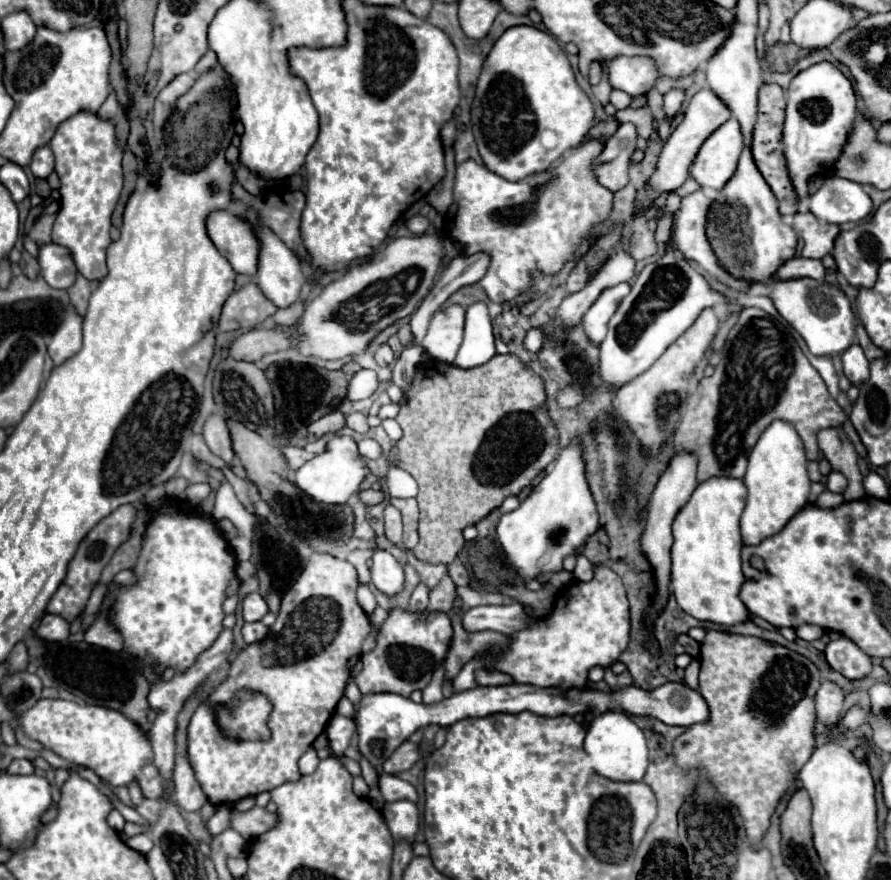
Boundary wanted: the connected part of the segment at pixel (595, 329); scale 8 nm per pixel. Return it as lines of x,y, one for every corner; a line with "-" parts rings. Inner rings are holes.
622,282
622,284
616,284
612,288
606,288
598,298
596,302
588,308
588,312
584,314
582,322
584,322
584,328
586,328
586,334
590,336
592,342
600,344
606,336
606,330
608,330
608,320
610,316
614,314
614,310
618,308
620,300
630,292
630,284
628,282

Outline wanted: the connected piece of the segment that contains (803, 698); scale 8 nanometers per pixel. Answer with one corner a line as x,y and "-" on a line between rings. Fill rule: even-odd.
708,630
706,640
702,642
700,664
702,664
702,668
700,668
700,694
706,698
706,702
710,706
710,720
704,724
690,726
682,736
678,736
678,740
674,740
674,758
678,760
680,768
686,768
686,770
694,768
694,766
702,768
710,776
710,780
714,780
714,784
718,784
718,792
722,792
722,796
726,796
726,800
730,800
740,810
744,824
746,824
748,840
752,844
756,844
762,840
762,836
770,824
770,814
774,812
778,800
788,790
790,782
794,780
794,774
798,774
798,770
806,764
806,760
810,758
810,754
814,750
814,724
816,724
814,694
820,688
820,670
806,656
792,652
784,646
768,646
766,640
756,638
756,636
740,636
740,634
728,634
728,632
716,632
716,630

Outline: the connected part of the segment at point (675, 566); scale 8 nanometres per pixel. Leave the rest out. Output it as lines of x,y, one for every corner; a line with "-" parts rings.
714,476
698,484
674,518
670,586
678,606
702,622
732,626
750,618
750,612
746,612
746,606
738,600
738,590
744,582
740,568
740,516
744,506
744,482
732,476

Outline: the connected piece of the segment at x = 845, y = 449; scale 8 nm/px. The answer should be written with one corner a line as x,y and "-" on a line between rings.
826,428
818,432
818,446
824,458
830,462
832,470
842,472
848,478
848,488
844,492
844,500
860,500
866,496
862,486
862,476
858,470
858,456
848,438
848,434
840,428

